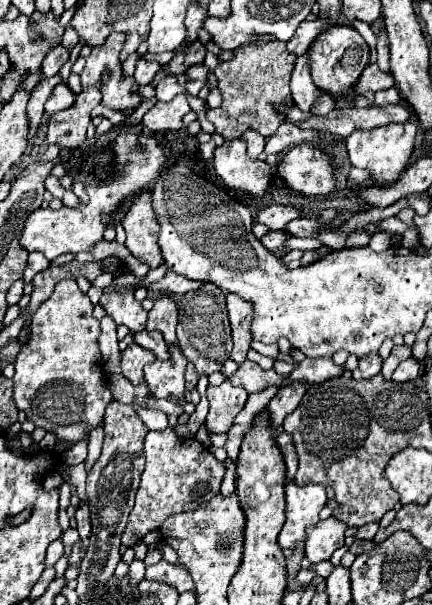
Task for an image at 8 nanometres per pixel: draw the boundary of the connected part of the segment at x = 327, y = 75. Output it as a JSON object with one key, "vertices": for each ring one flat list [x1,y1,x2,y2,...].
{"vertices":[[335,25,323,35,319,35,311,47,311,77,313,83,321,89,333,95,335,99,345,99,347,103,353,101,351,93,357,85,357,79,361,77,361,71,369,63,369,47,365,39,347,25]]}

